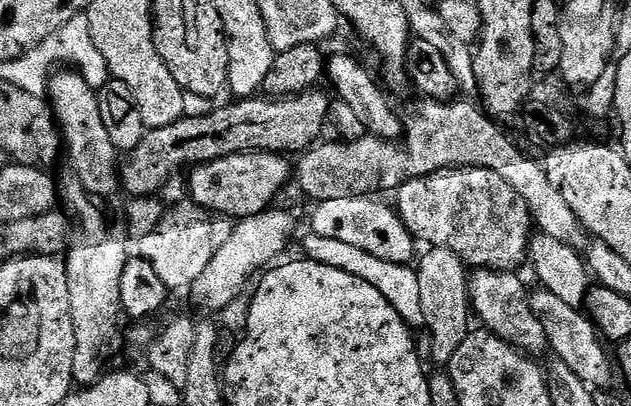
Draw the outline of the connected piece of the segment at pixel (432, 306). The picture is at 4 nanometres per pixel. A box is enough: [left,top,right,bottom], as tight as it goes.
[415,248,470,366]

